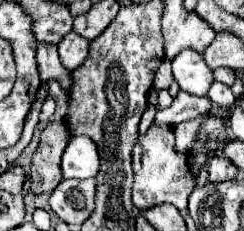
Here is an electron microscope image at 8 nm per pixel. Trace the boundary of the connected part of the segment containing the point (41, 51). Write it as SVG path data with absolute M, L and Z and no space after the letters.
M40 44L37 49L36 60L40 80L60 82L64 94L68 94L70 88L70 72L64 68L59 60L58 46L55 44Z

